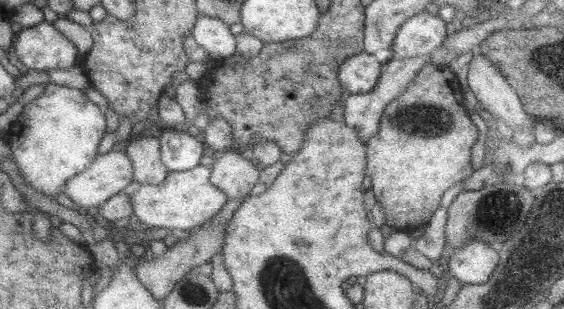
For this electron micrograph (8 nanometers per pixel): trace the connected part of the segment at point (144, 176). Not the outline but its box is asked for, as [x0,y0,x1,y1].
[126,136,169,184]

